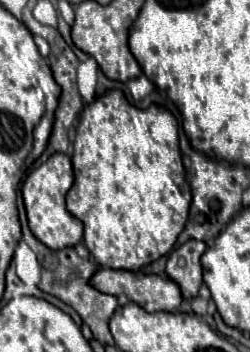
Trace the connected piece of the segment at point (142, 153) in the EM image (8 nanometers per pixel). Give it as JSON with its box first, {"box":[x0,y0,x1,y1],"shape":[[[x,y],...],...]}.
{"box":[66,89,192,271],"shape":[[[110,89],[104,95],[96,97],[92,103],[84,105],[80,119],[78,119],[78,127],[76,127],[76,139],[74,139],[74,153],[72,153],[72,165],[74,165],[74,185],[70,187],[68,195],[66,195],[66,209],[78,217],[84,223],[84,243],[90,249],[90,255],[96,259],[98,265],[102,267],[112,267],[112,269],[128,269],[128,271],[140,271],[142,267],[146,267],[148,263],[152,263],[154,259],[166,255],[178,235],[182,233],[186,219],[188,219],[188,209],[192,203],[192,193],[190,193],[190,185],[184,177],[184,165],[182,165],[182,157],[180,157],[180,147],[178,147],[178,125],[174,115],[160,107],[160,105],[150,105],[148,109],[138,109],[134,107],[120,89]]]}

